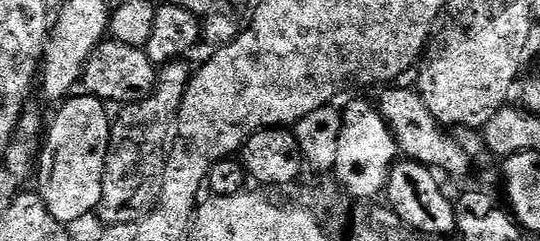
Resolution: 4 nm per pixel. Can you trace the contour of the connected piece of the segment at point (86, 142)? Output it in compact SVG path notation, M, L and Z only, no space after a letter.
M79 95L79 99L64 104L58 115L58 152L50 171L50 192L44 195L50 212L67 225L92 214L101 205L108 184L106 164L112 154L107 104L95 95Z

